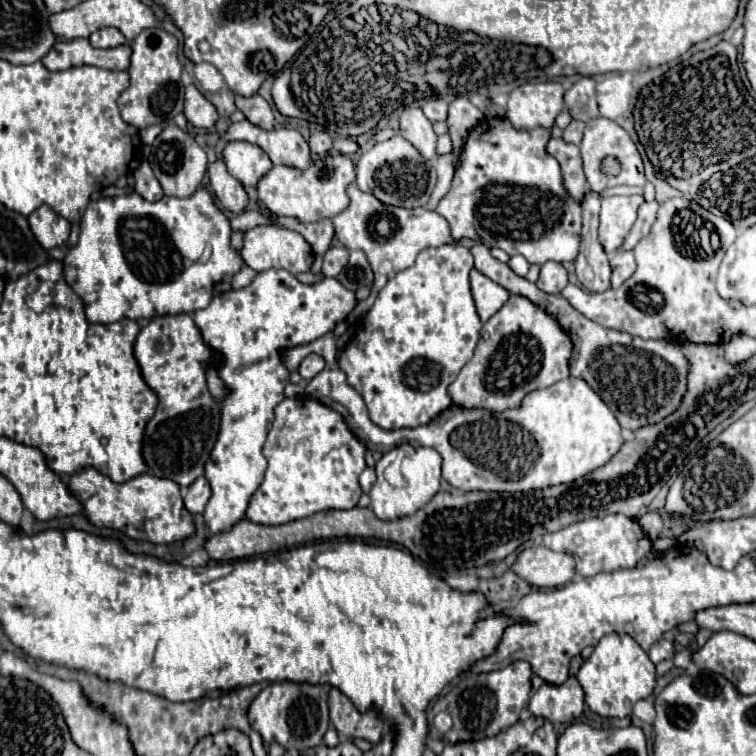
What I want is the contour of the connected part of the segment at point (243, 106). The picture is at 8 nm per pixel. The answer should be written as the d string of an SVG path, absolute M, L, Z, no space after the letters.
M253 94L249 98L235 96L235 106L245 114L245 118L251 124L255 124L255 126L259 126L263 130L271 130L275 126L271 106L259 94Z

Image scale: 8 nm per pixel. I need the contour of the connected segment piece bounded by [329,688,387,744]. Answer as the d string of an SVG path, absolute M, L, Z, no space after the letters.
M331 688L329 692L329 712L341 738L363 738L371 744L379 744L387 730L387 722L373 708L367 714L361 714L337 688Z

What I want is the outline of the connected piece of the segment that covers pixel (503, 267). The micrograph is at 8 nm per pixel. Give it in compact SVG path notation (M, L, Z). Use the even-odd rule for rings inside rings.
M475 244L471 246L471 254L475 258L475 268L481 274L501 284L511 294L529 298L559 320L561 328L573 342L573 354L569 360L571 376L583 378L605 400L623 428L637 430L651 422L659 422L661 418L677 410L681 396L679 388L685 390L687 378L687 360L681 354L679 344L671 340L643 340L635 336L629 338L627 332L599 326L597 322L591 322L579 310L575 310L563 296L547 296L533 282L517 276L507 264L493 258L487 246Z

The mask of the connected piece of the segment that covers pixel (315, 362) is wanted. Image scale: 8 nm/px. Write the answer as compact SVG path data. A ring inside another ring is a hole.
M309 354L309 356L301 362L301 366L299 366L299 374L309 382L309 380L313 380L325 366L327 366L327 364L325 364L325 360L323 360L321 356Z

